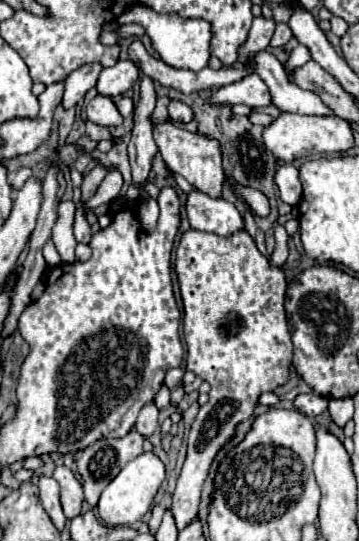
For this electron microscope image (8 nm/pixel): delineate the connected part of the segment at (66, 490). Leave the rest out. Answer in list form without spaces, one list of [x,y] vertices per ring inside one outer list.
[[[65,465],[55,467],[53,477],[61,485],[61,505],[63,505],[63,511],[67,515],[67,519],[77,517],[81,513],[81,505],[83,505],[83,487],[81,487],[81,483],[75,479],[73,471]]]

